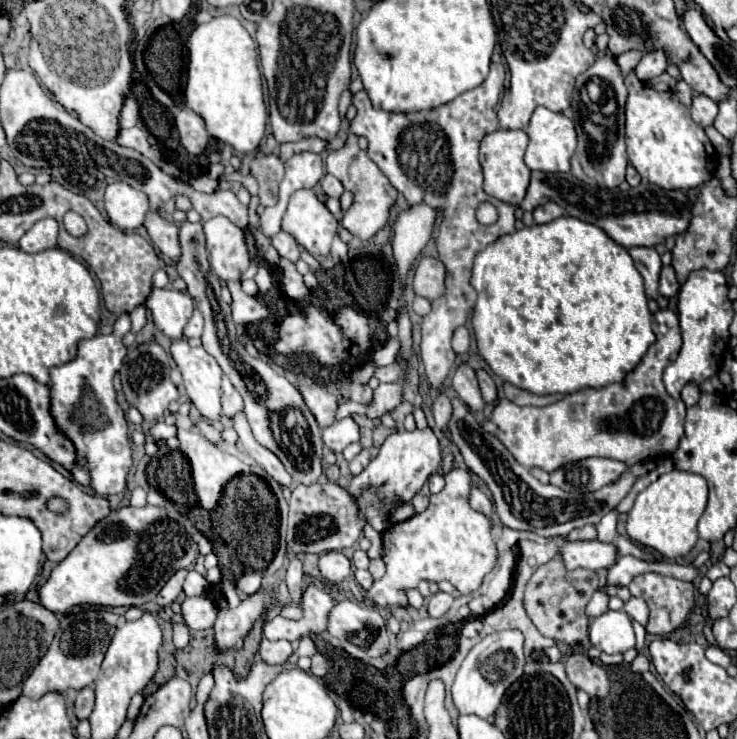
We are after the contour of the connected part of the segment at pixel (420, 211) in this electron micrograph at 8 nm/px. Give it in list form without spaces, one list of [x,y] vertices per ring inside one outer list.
[[[426,204],[412,206],[406,212],[400,210],[394,226],[396,234],[392,240],[392,248],[394,248],[396,266],[402,278],[406,276],[410,264],[418,258],[418,254],[426,246],[426,242],[430,240],[434,218],[436,218],[436,212]]]

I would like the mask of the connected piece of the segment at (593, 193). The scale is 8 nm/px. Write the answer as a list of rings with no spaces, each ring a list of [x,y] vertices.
[[[532,172],[532,180],[526,192],[526,198],[520,202],[522,210],[534,210],[544,202],[558,202],[568,216],[580,218],[602,228],[616,244],[624,248],[632,246],[656,246],[664,242],[666,236],[674,236],[684,232],[690,222],[692,204],[688,196],[680,190],[662,190],[654,184],[642,184],[630,188],[630,192],[608,190],[608,188],[592,188],[582,180],[574,178],[572,174],[546,174],[546,172]]]

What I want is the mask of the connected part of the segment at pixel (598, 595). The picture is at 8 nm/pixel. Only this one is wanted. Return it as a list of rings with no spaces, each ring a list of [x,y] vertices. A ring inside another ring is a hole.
[[[594,592],[588,606],[586,606],[586,616],[588,618],[596,618],[600,614],[604,614],[608,610],[608,596],[604,592]]]

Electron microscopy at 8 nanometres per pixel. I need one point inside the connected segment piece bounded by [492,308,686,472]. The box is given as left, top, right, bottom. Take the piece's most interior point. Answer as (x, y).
(628, 421)

